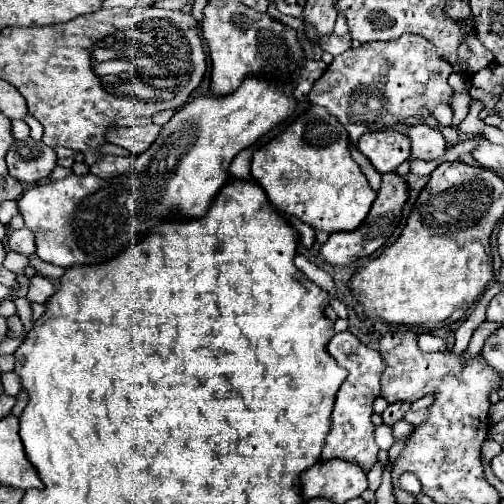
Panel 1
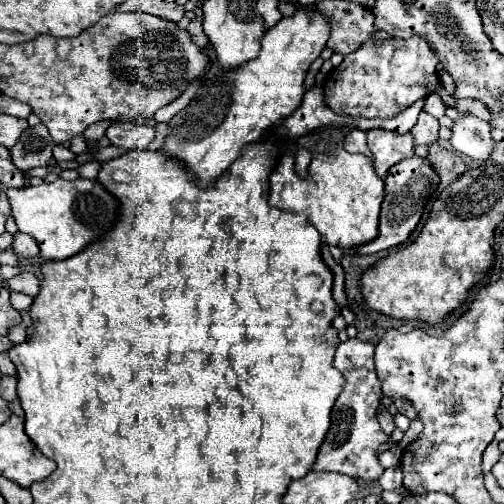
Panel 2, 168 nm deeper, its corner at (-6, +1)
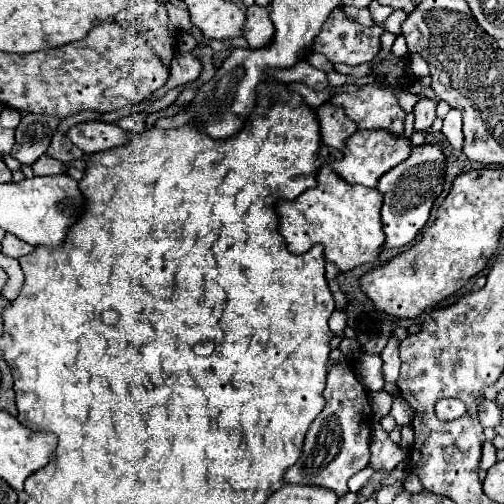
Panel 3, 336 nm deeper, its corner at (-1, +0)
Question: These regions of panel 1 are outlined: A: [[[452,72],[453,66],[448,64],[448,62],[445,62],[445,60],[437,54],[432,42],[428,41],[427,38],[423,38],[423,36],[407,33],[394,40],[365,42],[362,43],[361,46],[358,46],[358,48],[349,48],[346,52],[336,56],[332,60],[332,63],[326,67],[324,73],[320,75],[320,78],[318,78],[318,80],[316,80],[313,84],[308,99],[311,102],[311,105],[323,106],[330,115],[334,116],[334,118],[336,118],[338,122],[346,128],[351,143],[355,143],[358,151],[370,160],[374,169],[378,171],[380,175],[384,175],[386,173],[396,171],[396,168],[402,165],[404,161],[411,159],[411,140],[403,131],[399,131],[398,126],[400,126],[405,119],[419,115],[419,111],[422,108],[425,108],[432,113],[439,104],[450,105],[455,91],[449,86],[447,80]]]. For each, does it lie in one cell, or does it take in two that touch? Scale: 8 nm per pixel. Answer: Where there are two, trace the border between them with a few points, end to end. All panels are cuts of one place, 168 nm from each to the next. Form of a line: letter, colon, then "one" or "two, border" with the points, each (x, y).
A: two, border (397, 127), (390, 126), (376, 131), (368, 131), (356, 143)

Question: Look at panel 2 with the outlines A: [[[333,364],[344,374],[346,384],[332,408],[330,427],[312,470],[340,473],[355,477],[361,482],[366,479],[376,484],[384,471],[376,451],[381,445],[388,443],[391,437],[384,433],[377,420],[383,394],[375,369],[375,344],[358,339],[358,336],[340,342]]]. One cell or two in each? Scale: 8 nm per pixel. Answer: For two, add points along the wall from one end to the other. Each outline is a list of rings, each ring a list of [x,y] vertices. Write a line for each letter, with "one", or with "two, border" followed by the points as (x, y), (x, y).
A: one

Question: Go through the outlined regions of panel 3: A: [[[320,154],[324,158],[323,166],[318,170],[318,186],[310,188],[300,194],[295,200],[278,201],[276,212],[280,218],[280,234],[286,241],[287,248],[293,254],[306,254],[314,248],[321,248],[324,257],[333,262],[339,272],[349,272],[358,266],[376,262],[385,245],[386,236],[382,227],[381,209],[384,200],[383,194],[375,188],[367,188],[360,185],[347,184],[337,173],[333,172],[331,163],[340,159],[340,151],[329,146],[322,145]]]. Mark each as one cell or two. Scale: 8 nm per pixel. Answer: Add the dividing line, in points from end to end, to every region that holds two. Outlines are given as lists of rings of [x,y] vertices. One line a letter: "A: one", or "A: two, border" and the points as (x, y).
A: one

